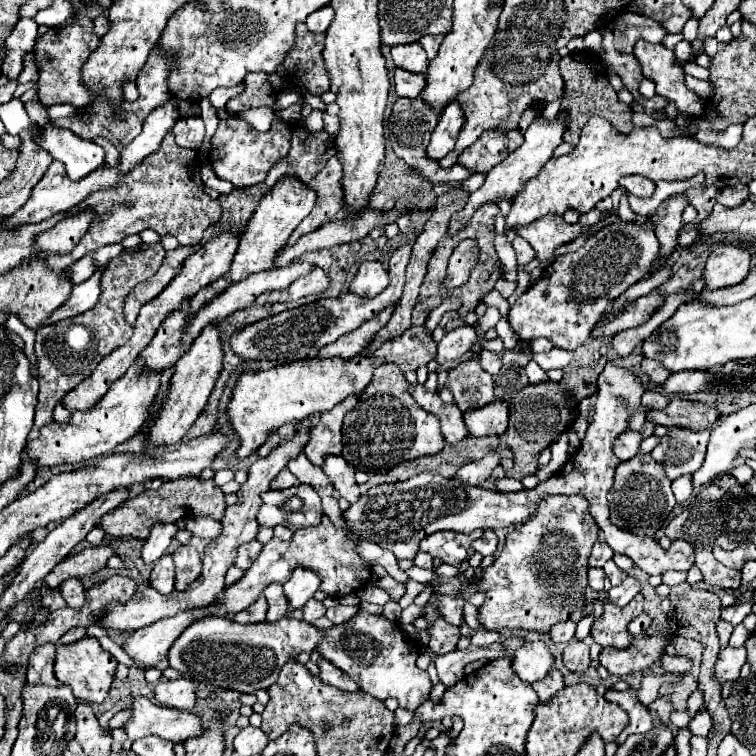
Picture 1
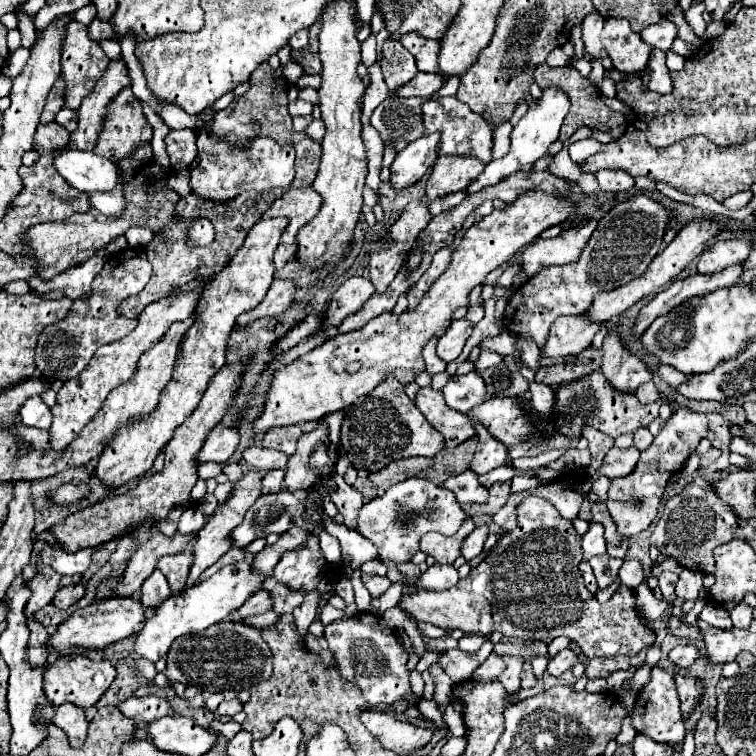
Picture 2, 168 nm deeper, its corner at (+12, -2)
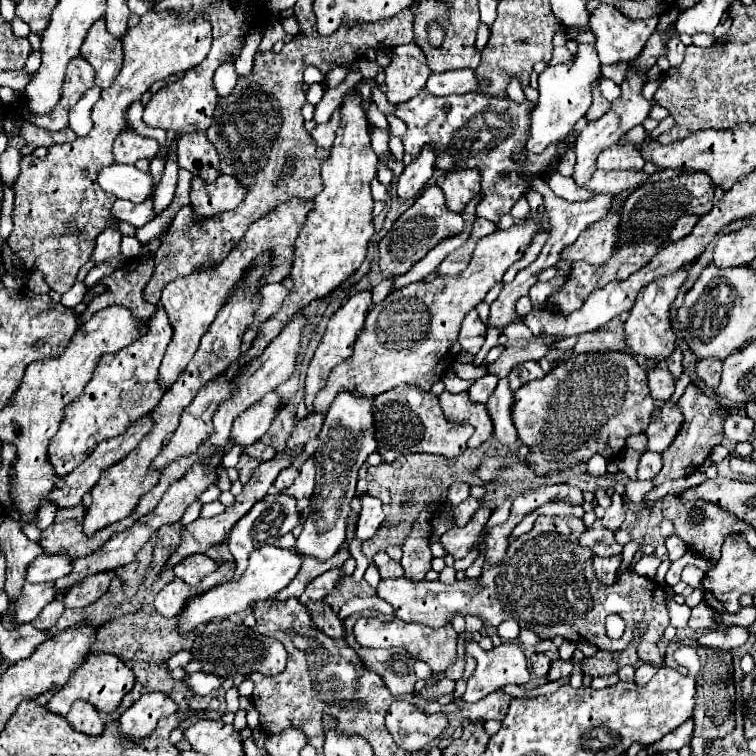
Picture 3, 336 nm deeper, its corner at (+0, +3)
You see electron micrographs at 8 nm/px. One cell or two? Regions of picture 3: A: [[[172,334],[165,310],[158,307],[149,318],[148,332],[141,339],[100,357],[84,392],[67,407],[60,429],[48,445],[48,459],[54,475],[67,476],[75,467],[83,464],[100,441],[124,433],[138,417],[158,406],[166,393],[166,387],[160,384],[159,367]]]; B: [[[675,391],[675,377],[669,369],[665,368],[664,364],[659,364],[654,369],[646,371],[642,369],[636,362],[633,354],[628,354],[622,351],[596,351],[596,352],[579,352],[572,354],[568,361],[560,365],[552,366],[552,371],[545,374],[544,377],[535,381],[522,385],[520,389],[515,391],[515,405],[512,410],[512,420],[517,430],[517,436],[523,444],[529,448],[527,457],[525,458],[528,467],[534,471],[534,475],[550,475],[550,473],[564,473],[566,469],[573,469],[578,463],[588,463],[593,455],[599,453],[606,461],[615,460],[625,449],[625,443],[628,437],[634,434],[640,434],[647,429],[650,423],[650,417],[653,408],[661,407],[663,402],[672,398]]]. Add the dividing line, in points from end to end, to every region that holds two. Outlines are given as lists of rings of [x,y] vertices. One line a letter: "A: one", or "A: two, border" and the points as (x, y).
A: one
B: two, border (647, 371), (646, 377), (649, 393), (662, 402)

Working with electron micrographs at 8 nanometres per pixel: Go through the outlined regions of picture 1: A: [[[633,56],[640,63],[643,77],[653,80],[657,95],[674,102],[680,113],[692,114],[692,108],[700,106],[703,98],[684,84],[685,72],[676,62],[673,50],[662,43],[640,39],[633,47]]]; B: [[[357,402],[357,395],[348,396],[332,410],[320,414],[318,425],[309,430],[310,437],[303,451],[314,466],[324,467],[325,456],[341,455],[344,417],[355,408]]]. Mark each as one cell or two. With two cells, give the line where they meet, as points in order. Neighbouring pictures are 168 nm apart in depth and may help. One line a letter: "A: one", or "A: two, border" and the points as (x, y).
A: one
B: one

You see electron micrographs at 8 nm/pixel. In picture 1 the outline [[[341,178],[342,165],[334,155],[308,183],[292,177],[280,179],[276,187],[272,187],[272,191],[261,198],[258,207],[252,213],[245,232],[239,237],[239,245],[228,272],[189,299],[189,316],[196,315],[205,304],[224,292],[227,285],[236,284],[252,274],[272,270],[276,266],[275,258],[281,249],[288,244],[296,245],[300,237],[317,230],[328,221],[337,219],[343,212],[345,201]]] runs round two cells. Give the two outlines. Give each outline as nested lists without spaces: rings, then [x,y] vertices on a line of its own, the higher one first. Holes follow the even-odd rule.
[[[332,156],[318,175],[308,181],[307,188],[316,192],[316,203],[310,214],[301,221],[289,238],[289,245],[296,245],[300,237],[305,236],[328,221],[337,219],[343,212],[344,192],[341,185],[342,165],[336,156]]]
[[[292,177],[280,179],[276,187],[272,187],[272,191],[261,198],[258,207],[252,213],[245,232],[241,233],[239,237],[239,245],[228,272],[222,278],[199,290],[196,296],[189,299],[189,316],[196,315],[205,304],[224,292],[227,285],[236,284],[252,274],[272,270],[276,266],[275,258],[278,257],[278,253],[287,247],[292,232],[310,214],[314,208],[314,203],[316,203],[316,192],[307,188],[307,183]]]

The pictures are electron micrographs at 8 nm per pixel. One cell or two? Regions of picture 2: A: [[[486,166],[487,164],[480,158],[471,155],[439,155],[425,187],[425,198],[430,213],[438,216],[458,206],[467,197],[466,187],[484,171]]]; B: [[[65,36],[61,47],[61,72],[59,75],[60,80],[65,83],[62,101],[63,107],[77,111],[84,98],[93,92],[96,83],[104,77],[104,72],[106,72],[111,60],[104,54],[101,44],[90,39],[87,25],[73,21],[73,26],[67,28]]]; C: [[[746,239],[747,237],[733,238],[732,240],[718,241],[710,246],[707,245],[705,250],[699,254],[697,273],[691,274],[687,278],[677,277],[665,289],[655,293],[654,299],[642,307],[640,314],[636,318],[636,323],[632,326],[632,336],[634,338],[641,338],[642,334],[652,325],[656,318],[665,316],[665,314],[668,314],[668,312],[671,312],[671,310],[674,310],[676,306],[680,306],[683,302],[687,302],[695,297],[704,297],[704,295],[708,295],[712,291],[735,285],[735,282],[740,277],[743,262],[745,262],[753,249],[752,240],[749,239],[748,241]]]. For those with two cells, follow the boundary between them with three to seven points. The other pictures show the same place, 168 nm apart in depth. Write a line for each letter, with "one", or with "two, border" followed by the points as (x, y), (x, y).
A: two, border (465, 188), (450, 192), (433, 200), (426, 199)
B: one
C: two, border (742, 263), (728, 266), (713, 273), (697, 273)

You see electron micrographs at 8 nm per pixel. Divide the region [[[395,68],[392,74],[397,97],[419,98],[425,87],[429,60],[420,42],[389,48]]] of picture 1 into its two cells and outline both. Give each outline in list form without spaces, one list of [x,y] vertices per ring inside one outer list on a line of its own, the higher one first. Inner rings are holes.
[[[419,41],[411,44],[394,45],[389,50],[395,67],[413,73],[426,73],[429,60]]]
[[[395,67],[392,77],[394,91],[397,97],[419,98],[425,87],[425,73],[413,73],[403,68]]]

